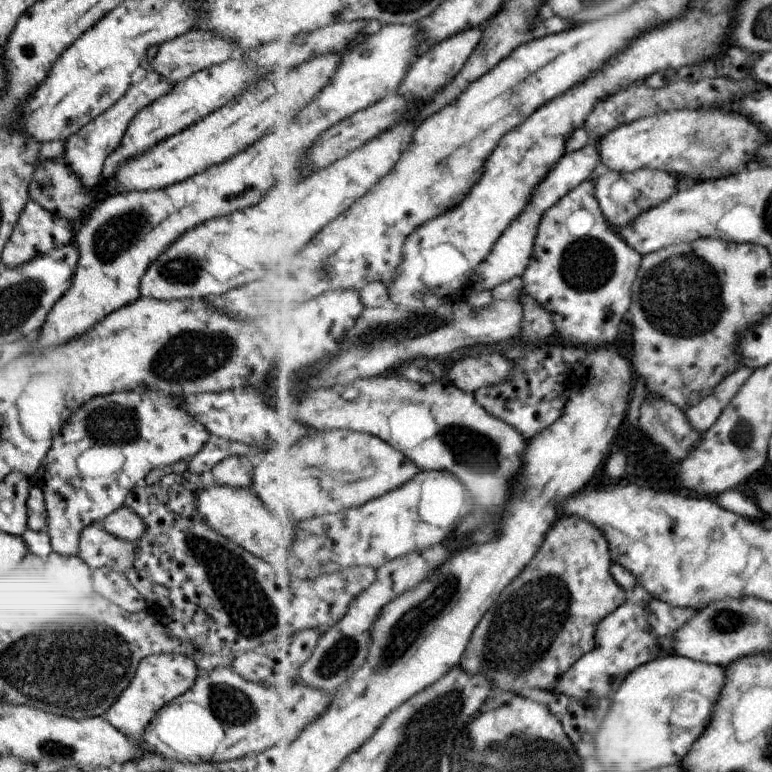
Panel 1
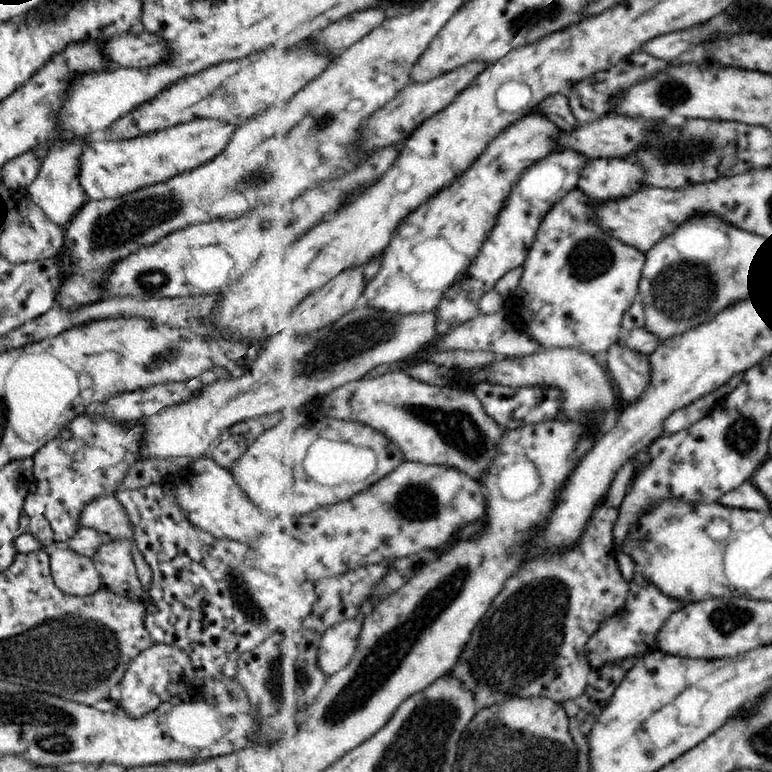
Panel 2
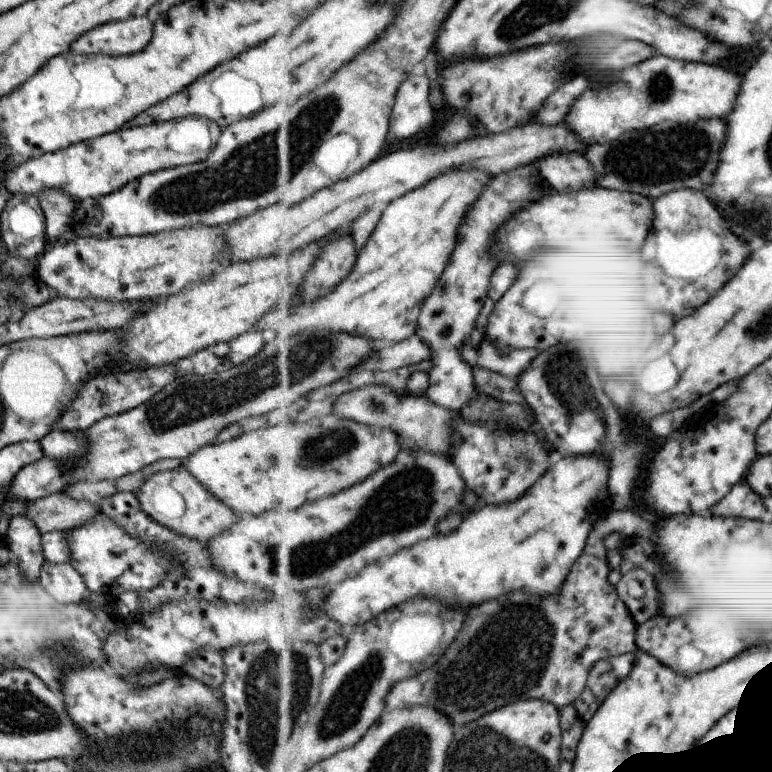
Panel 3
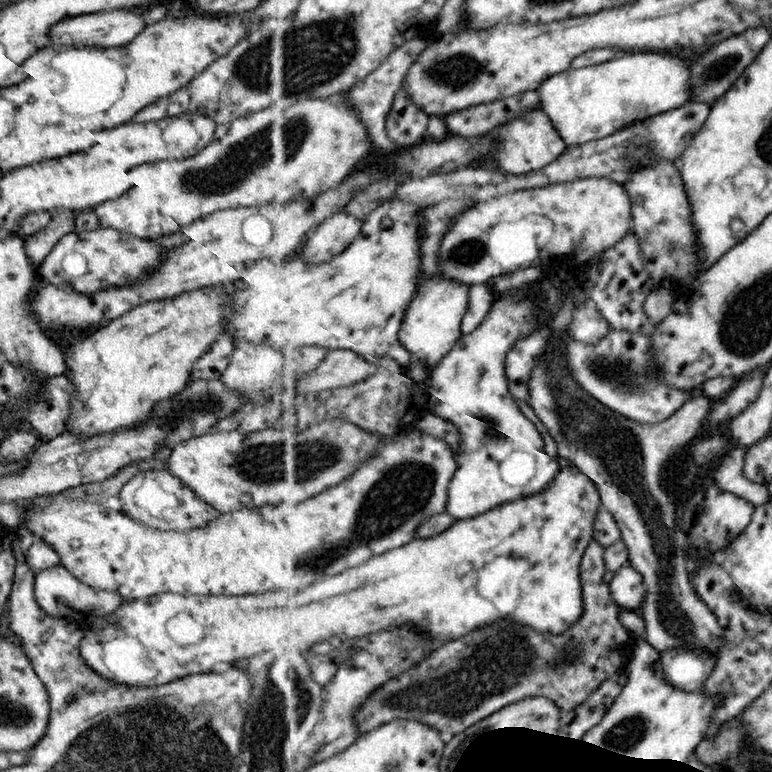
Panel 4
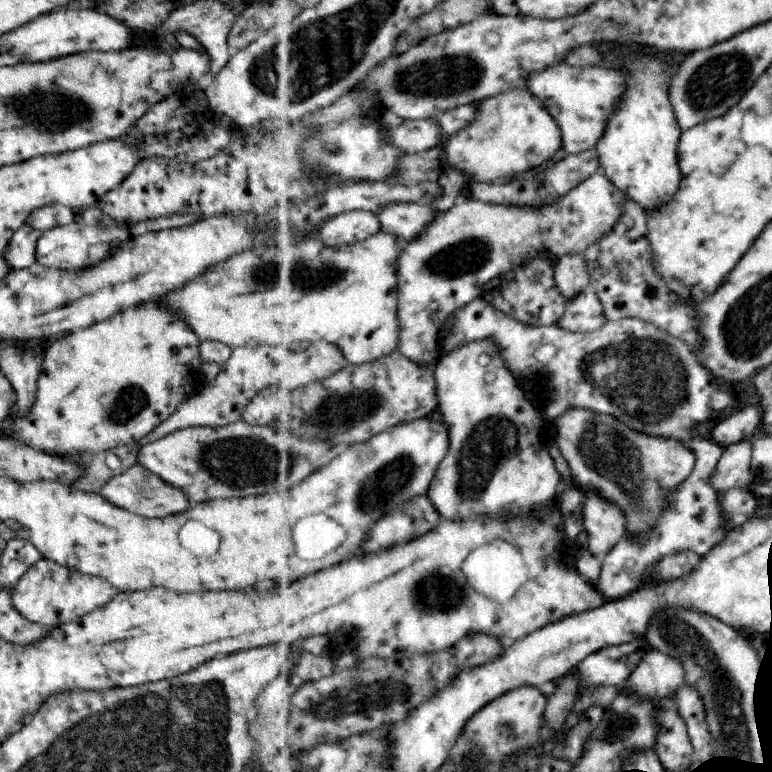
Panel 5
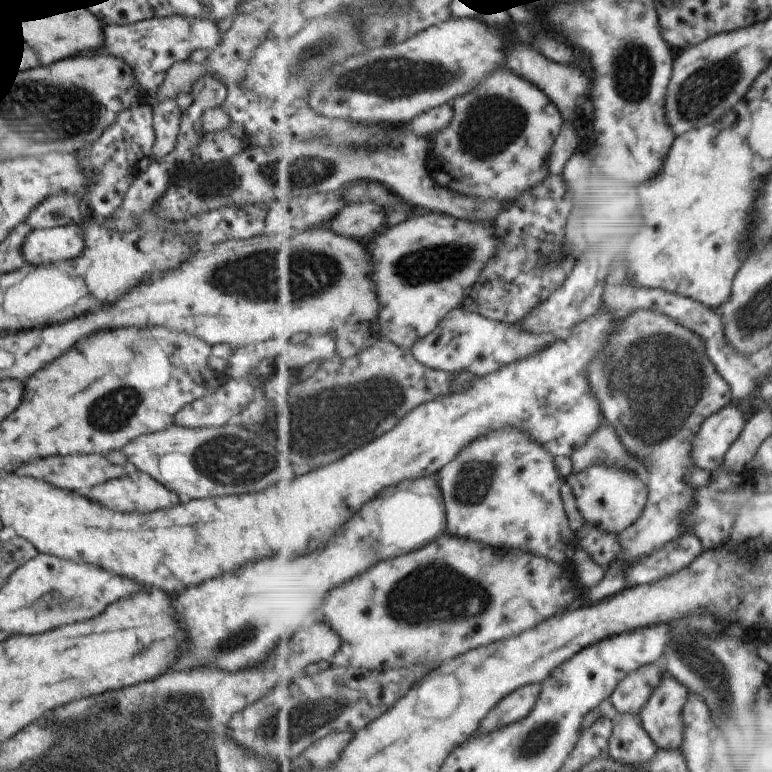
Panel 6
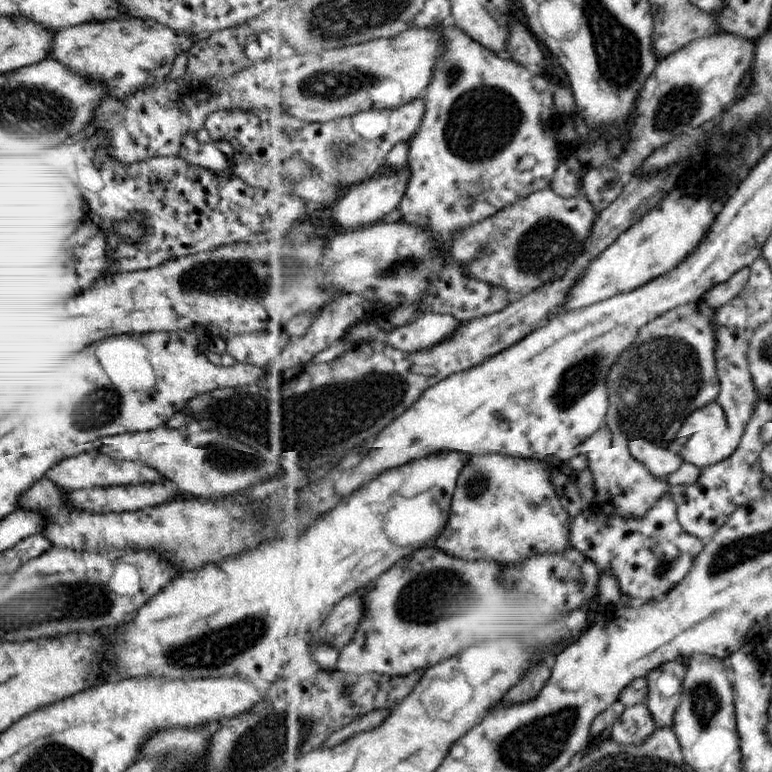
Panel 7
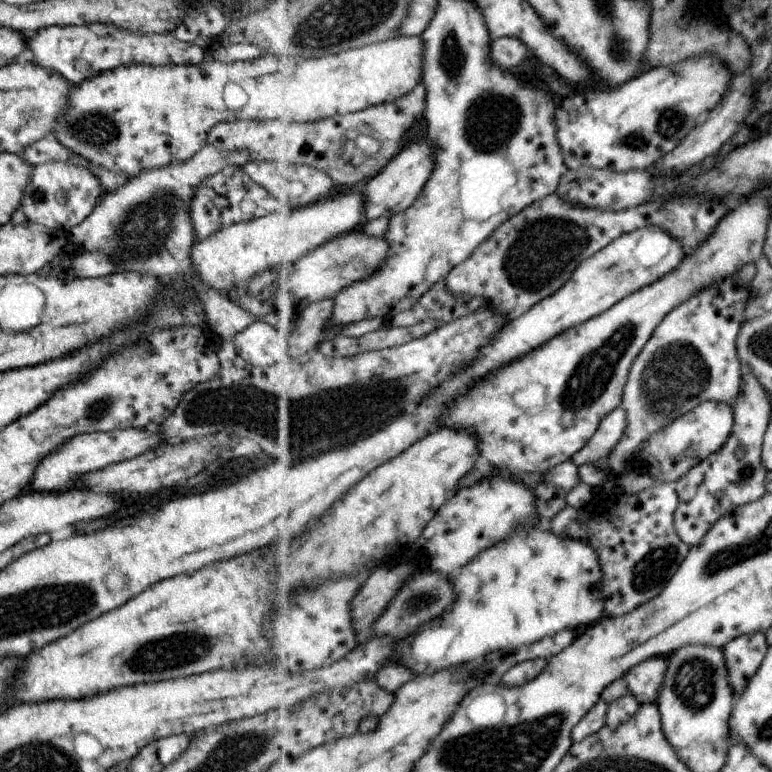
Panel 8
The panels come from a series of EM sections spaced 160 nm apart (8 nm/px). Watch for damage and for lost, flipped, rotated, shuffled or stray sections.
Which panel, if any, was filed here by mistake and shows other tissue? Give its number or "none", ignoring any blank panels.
none

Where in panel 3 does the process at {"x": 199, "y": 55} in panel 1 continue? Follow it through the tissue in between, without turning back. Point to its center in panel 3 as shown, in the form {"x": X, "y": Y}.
{"x": 128, "y": 36}

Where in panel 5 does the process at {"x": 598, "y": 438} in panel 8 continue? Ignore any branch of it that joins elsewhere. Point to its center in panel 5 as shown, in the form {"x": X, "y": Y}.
{"x": 606, "y": 522}

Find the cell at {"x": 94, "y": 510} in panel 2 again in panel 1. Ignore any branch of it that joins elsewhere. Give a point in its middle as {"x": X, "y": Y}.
{"x": 124, "y": 523}

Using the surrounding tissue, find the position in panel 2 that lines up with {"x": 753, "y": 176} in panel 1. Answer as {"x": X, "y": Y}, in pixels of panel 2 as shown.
{"x": 758, "y": 171}

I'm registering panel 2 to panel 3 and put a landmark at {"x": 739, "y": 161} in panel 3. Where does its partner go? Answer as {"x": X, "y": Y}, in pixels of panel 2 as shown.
{"x": 744, "y": 156}

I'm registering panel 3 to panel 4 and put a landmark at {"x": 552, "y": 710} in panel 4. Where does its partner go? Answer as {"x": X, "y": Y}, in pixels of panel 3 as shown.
{"x": 546, "y": 705}

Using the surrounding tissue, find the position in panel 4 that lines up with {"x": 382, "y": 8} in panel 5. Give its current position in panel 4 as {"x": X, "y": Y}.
{"x": 376, "y": 3}

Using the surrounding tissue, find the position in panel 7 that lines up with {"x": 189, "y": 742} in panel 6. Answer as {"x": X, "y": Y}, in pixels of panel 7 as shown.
{"x": 197, "y": 741}

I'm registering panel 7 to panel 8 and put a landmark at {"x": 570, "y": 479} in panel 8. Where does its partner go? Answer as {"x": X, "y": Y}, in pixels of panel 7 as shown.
{"x": 578, "y": 478}

